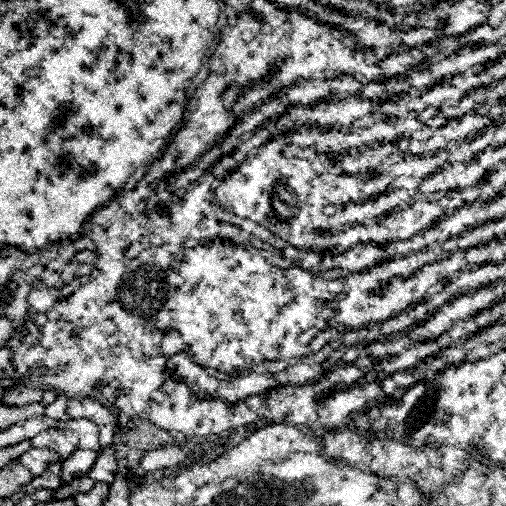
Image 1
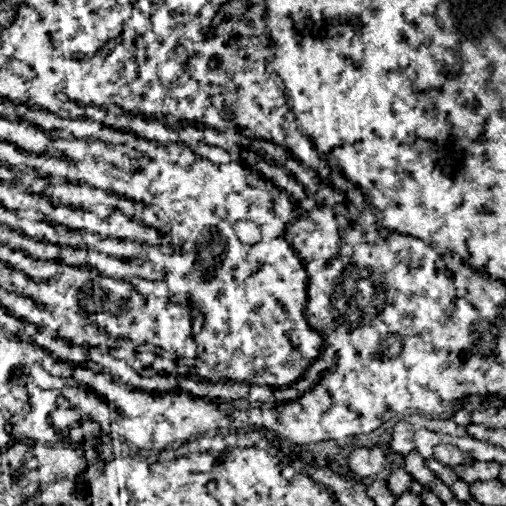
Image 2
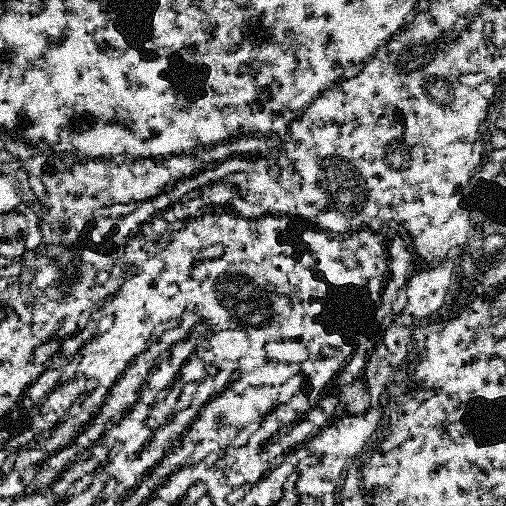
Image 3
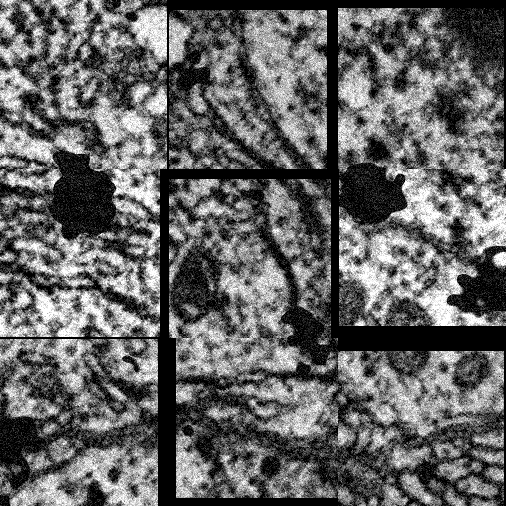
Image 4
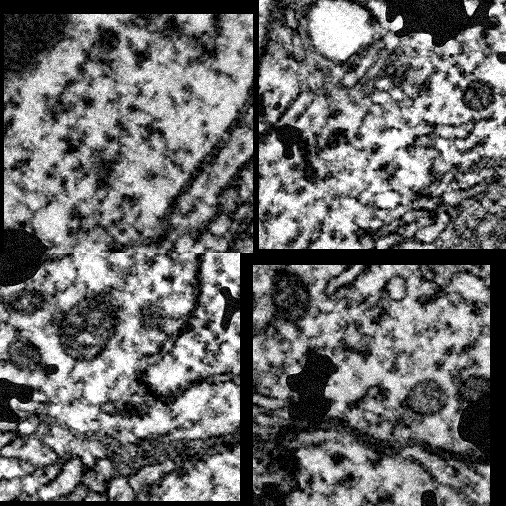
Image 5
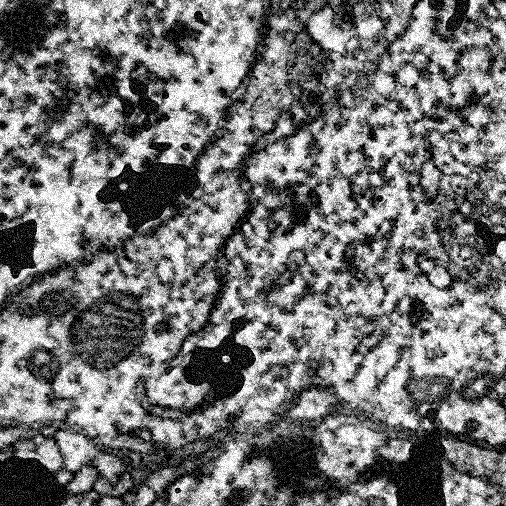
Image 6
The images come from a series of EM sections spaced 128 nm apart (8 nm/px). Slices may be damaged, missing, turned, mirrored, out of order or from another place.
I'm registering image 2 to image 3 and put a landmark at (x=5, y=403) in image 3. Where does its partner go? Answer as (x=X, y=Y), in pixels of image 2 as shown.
(x=8, y=98)

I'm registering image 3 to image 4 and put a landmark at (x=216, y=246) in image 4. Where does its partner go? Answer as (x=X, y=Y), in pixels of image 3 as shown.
(x=224, y=271)

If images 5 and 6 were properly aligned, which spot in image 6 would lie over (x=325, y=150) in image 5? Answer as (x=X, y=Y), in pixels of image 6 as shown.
(x=319, y=154)

